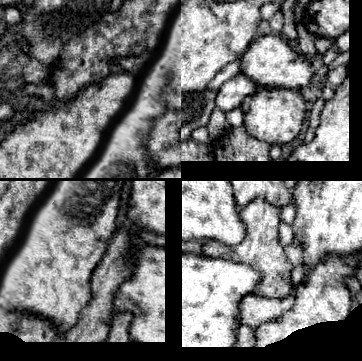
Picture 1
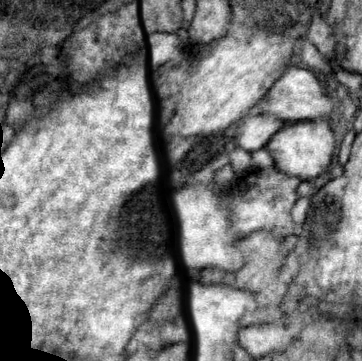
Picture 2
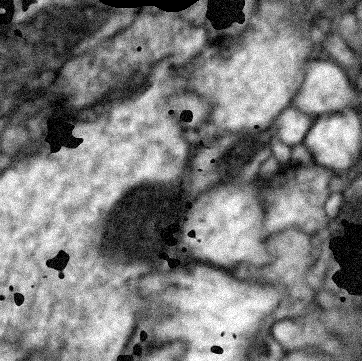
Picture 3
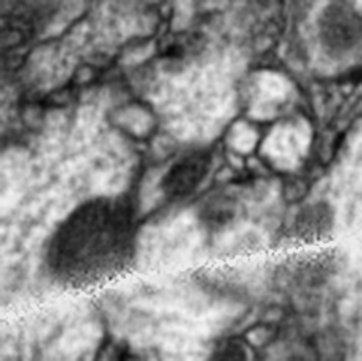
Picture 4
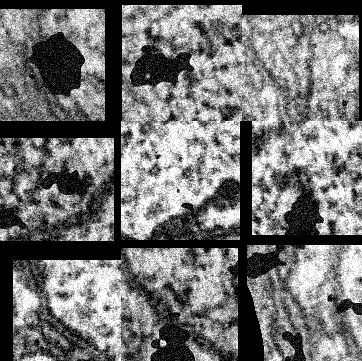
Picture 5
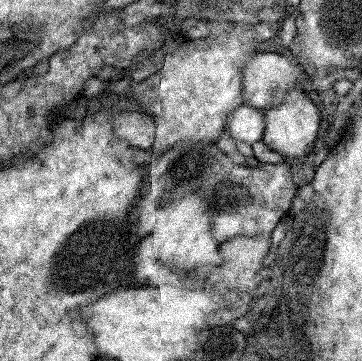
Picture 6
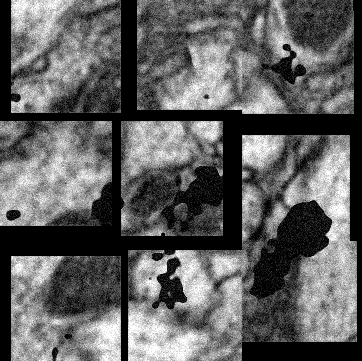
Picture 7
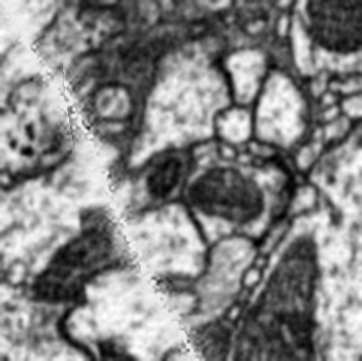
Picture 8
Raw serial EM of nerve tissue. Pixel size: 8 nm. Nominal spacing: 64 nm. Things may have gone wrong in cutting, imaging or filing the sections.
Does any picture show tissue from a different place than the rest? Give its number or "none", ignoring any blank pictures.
5

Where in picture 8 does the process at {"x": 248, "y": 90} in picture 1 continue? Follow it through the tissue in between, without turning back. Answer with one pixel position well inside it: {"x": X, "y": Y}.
{"x": 235, "y": 125}

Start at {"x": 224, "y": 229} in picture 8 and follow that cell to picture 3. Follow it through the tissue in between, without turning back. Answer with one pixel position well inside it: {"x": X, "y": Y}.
{"x": 297, "y": 199}

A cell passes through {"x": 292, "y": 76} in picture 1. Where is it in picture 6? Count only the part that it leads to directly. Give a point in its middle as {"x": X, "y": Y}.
{"x": 267, "y": 78}

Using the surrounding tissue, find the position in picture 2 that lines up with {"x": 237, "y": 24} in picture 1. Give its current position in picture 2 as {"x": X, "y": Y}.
{"x": 272, "y": 58}

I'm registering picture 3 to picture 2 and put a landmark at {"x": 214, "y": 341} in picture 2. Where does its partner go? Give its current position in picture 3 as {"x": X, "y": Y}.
{"x": 250, "y": 334}

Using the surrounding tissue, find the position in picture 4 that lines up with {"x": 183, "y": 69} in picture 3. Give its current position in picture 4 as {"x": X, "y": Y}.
{"x": 136, "y": 80}

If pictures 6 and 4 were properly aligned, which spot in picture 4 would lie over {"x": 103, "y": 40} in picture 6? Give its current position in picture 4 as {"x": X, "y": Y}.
{"x": 95, "y": 28}

